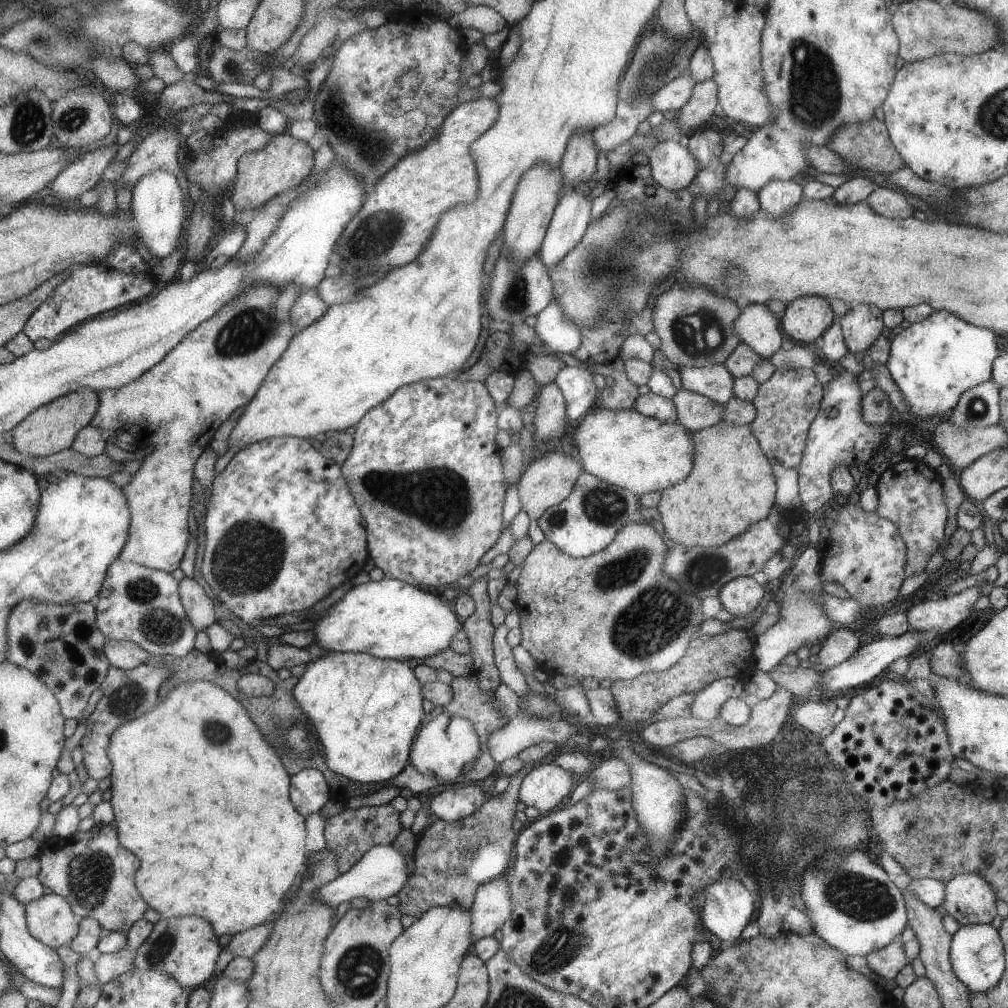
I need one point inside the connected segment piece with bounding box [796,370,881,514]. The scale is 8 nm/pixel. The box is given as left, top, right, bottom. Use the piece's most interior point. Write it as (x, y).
(838, 429)

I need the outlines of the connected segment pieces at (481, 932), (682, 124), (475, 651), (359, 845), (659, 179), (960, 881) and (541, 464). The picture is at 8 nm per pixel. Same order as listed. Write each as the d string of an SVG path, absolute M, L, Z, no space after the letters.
M493 878L481 884L469 908L472 915L472 925L469 926L472 942L492 935L509 918L511 909L507 879Z
M712 78L694 83L689 100L686 100L677 112L676 120L681 135L688 136L711 118L713 108L718 105L717 89L716 82Z
M485 577L479 578L467 589L473 599L474 609L462 623L471 646L469 654L473 659L472 671L477 678L477 686L483 692L495 690L502 681L491 650L494 628L489 620L490 600L486 591L487 582Z
M385 803L384 805L343 809L339 814L325 818L323 836L326 848L337 856L337 872L344 873L372 846L392 843L401 829L399 813L390 803Z
M676 139L658 142L646 153L652 179L665 190L686 187L697 172L695 158L686 148L679 146Z
M961 873L944 883L941 908L955 918L958 926L989 924L995 918L996 895L977 874Z
M549 452L546 456L536 455L528 464L517 482L517 496L520 510L523 510L530 520L537 520L550 506L564 501L572 492L579 474L579 464L563 452Z

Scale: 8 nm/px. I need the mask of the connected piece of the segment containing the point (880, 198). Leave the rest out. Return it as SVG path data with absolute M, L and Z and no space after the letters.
M877 186L864 200L877 214L891 219L904 219L917 215L909 199L899 192Z

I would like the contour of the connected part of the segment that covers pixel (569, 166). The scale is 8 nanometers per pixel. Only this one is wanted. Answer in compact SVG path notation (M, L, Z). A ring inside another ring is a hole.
M591 130L581 132L575 140L571 138L571 142L565 146L560 162L561 184L565 190L571 190L571 186L581 182L587 183L595 172L596 147L591 133Z

